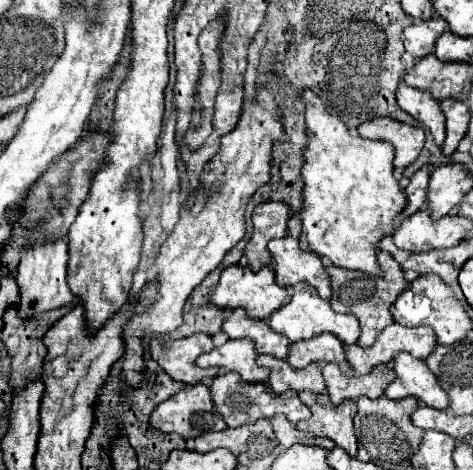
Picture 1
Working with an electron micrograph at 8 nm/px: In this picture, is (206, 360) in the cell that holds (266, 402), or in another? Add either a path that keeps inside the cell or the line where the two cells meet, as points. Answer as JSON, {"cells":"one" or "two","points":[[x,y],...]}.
{"cells":"two","points":[[220,373],[237,372],[238,374],[240,374],[241,379],[245,380],[246,382],[262,383],[267,385]]}

